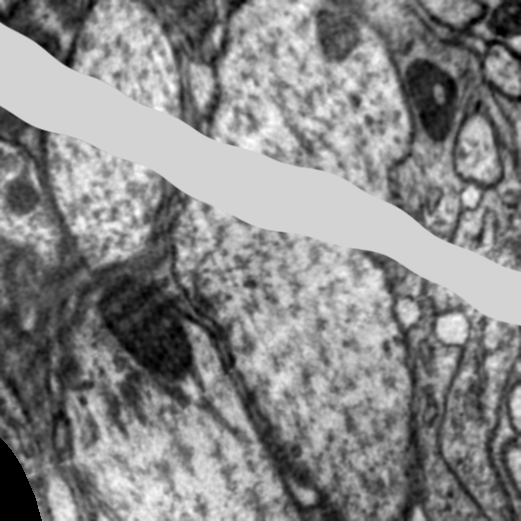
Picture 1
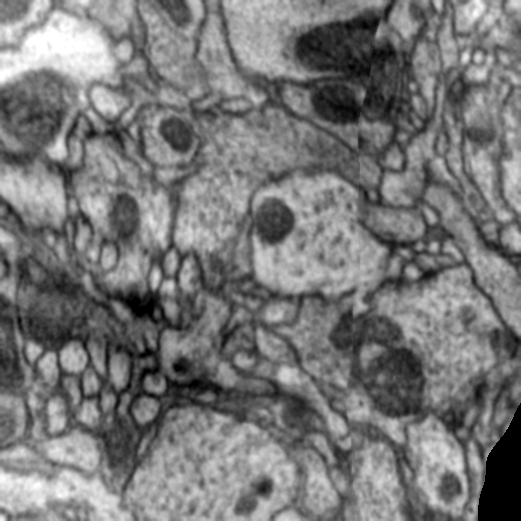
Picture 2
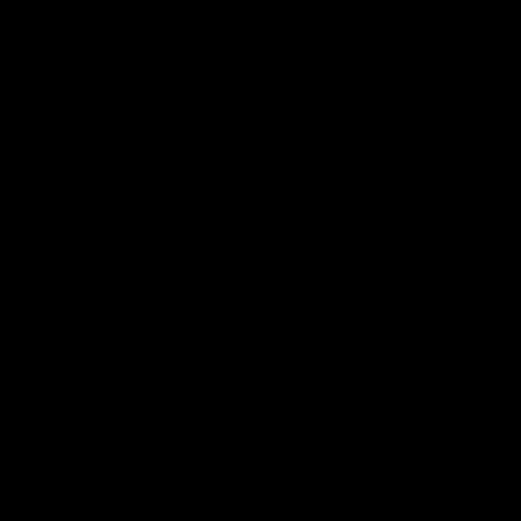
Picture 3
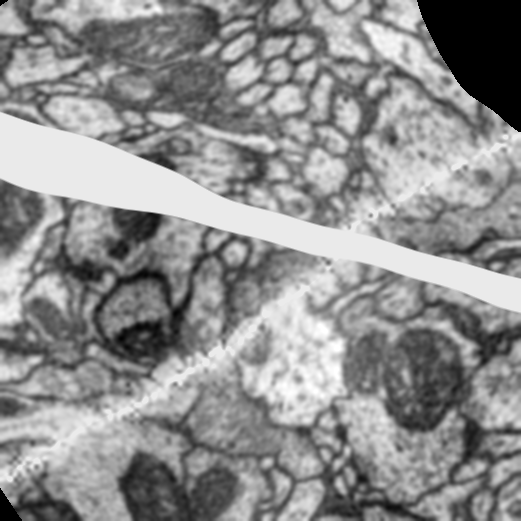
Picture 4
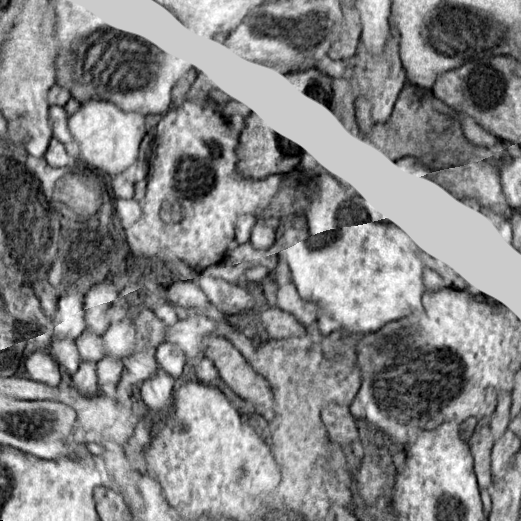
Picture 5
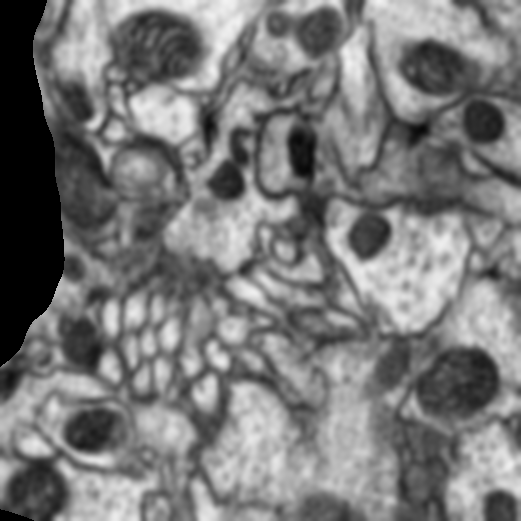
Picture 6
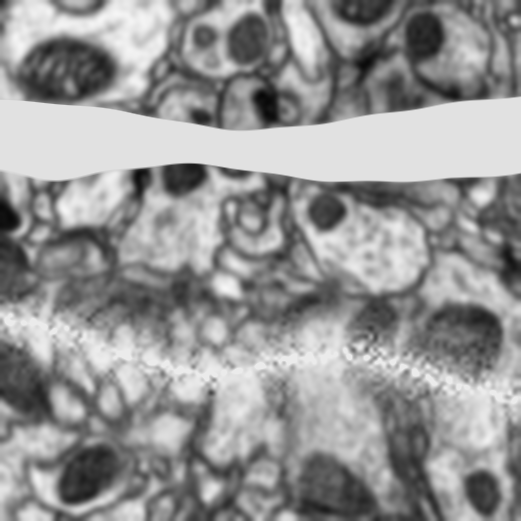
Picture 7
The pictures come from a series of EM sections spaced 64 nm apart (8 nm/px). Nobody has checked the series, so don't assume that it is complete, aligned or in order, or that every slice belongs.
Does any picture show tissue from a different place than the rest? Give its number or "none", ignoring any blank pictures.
1

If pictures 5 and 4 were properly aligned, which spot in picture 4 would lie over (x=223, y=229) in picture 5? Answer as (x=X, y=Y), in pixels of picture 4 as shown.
(x=216, y=185)

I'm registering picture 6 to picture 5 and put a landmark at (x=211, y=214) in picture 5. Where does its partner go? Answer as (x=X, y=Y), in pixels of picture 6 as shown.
(x=239, y=218)

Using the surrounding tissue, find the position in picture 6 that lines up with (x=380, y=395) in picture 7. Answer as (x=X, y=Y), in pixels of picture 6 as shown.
(x=400, y=440)

